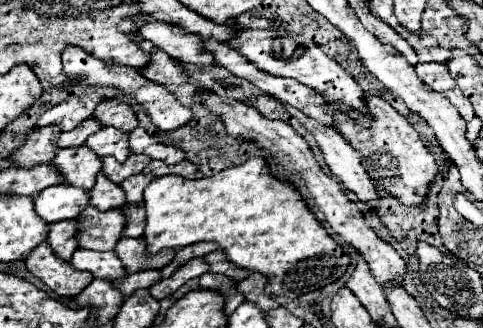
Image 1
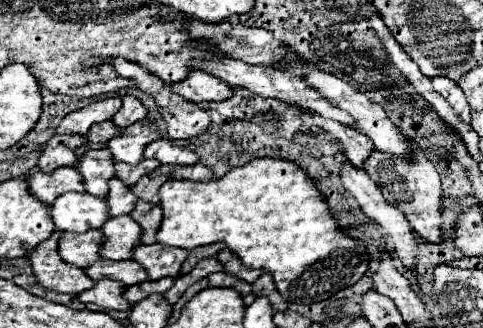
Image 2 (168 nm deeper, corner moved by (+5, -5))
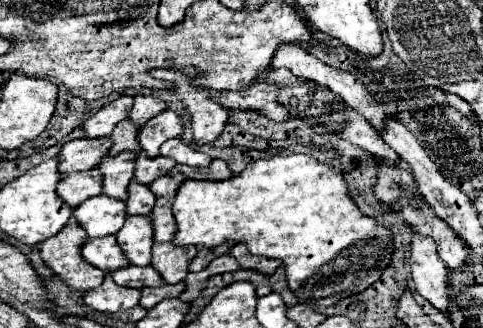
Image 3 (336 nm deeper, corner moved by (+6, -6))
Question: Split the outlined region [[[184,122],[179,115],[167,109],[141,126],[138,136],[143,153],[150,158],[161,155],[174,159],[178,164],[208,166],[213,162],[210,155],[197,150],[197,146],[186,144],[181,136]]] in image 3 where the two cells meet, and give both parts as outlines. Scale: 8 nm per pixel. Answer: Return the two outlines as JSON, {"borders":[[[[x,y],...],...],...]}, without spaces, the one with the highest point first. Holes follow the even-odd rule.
{"borders":[[[[167,109],[141,126],[138,139],[142,152],[150,158],[156,158],[160,155],[162,144],[172,138],[181,137],[182,133],[184,122],[176,112]]],[[[181,137],[172,138],[162,144],[160,148],[160,155],[174,159],[178,164],[185,164],[188,166],[208,166],[213,162],[210,155],[197,150],[197,146],[186,144]]]]}

